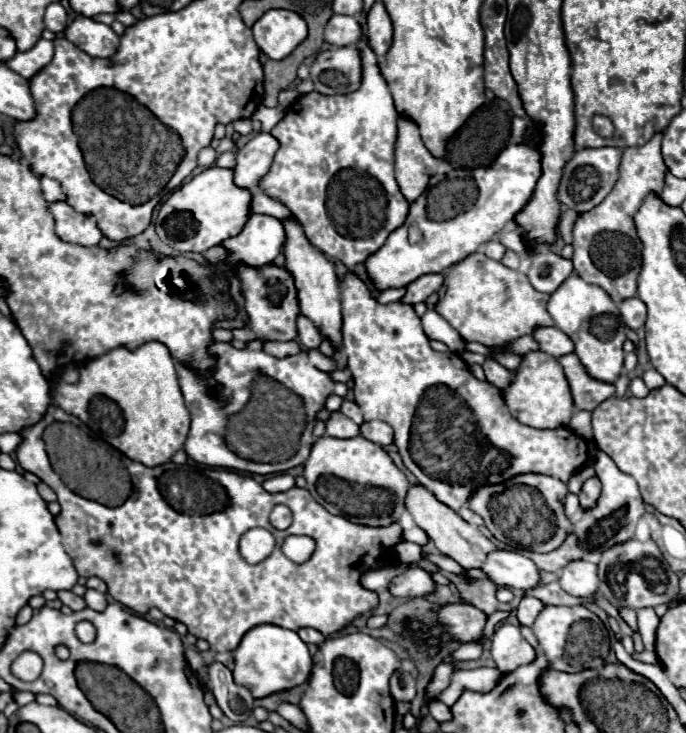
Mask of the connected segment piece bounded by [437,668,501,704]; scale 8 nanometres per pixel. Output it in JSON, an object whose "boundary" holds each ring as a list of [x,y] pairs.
{"boundary":[[[457,668],[451,676],[451,684],[437,696],[437,700],[445,700],[447,704],[461,698],[465,690],[487,694],[501,680],[501,672],[497,668],[477,668],[477,670],[461,670]]]}

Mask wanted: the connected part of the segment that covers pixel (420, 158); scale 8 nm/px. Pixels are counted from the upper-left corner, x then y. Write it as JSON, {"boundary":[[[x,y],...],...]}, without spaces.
{"boundary":[[[399,116],[395,142],[395,178],[403,196],[409,202],[415,202],[435,170],[437,158],[421,142],[419,126],[411,118]]]}

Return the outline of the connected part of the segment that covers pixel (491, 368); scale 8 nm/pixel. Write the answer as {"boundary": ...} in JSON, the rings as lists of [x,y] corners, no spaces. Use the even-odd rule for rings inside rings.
{"boundary":[[[489,358],[483,362],[483,370],[485,370],[485,376],[487,376],[487,382],[491,382],[493,386],[505,390],[505,386],[509,386],[509,378],[511,378],[511,372],[507,368],[503,368],[497,360]]]}

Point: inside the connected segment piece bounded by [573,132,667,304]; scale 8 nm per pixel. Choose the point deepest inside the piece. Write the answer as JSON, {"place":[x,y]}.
{"place":[607,253]}

